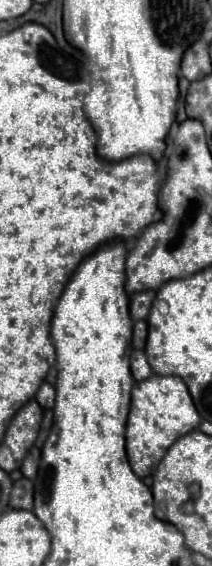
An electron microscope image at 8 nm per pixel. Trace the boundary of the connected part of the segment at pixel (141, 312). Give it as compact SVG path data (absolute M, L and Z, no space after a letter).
M154 290L132 294L132 300L130 300L130 316L132 316L134 320L144 320L144 318L148 318L148 312L150 312L150 308L152 308L154 296L156 296Z

